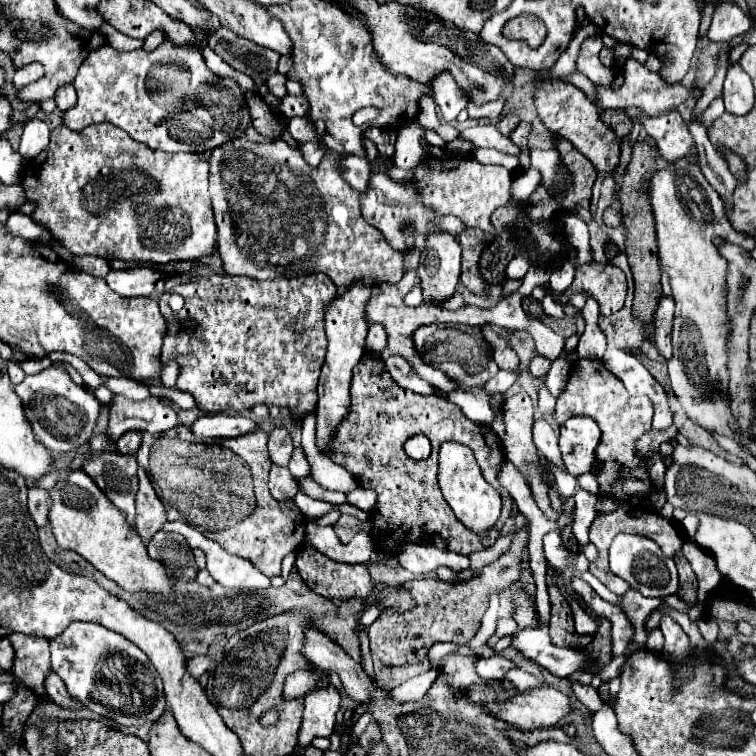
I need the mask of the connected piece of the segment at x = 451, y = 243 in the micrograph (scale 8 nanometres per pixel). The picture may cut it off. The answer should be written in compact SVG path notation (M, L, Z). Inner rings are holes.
M432 233L422 247L418 277L426 305L450 299L460 281L460 245L450 233Z

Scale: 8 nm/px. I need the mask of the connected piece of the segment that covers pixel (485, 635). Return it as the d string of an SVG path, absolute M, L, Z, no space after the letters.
M492 593L490 597L489 607L485 612L485 615L482 617L481 626L479 631L482 634L482 643L485 645L487 641L495 634L496 632L496 623L499 612L499 596L496 593Z

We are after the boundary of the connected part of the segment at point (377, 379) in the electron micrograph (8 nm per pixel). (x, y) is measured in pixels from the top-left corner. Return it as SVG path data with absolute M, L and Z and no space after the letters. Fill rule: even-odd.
M366 353L364 359L356 365L352 411L340 425L330 451L334 453L334 463L358 475L362 487L374 489L378 493L376 513L372 513L372 535L376 539L376 545L388 547L390 551L396 551L406 543L420 543L440 535L448 541L448 547L452 551L468 555L472 551L494 545L500 529L504 527L504 521L510 517L512 497L496 477L500 465L504 463L504 449L500 447L500 439L494 429L488 425L486 443L486 425L472 423L456 405L444 399L438 399L434 395L424 397L416 395L414 391L402 389L384 369L384 361L376 359L374 353ZM414 435L426 435L432 443L432 455L426 461L416 461L404 451L404 443ZM442 441L458 441L474 451L484 479L492 481L490 485L502 497L498 529L490 529L486 535L472 533L456 519L452 507L442 497L442 491L438 487L438 447ZM378 535L384 535L386 539L378 543Z

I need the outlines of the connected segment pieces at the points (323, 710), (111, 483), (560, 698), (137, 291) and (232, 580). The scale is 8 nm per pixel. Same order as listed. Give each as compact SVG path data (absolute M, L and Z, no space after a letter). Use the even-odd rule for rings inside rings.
M320 689L310 691L306 695L306 709L304 719L298 733L298 747L312 745L312 739L318 735L330 737L336 725L336 713L338 713L338 691L336 689Z
M98 453L84 463L84 471L106 493L106 497L134 523L134 495L138 491L136 457L120 453Z
M554 687L532 689L508 699L502 707L496 707L496 715L504 721L518 725L522 731L532 731L538 727L554 727L572 711L572 701L566 693Z
M128 267L128 269L110 269L106 275L108 287L112 287L120 295L130 297L148 297L154 293L154 285L160 279L168 279L166 273L154 269L154 267Z
M182 521L164 523L162 531L174 531L184 535L190 547L200 547L206 553L208 565L206 569L210 575L224 587L230 589L266 589L270 587L270 579L260 573L248 559L242 559L238 555L230 555L224 549L220 549L218 543L202 537L202 533L196 527L190 527Z

